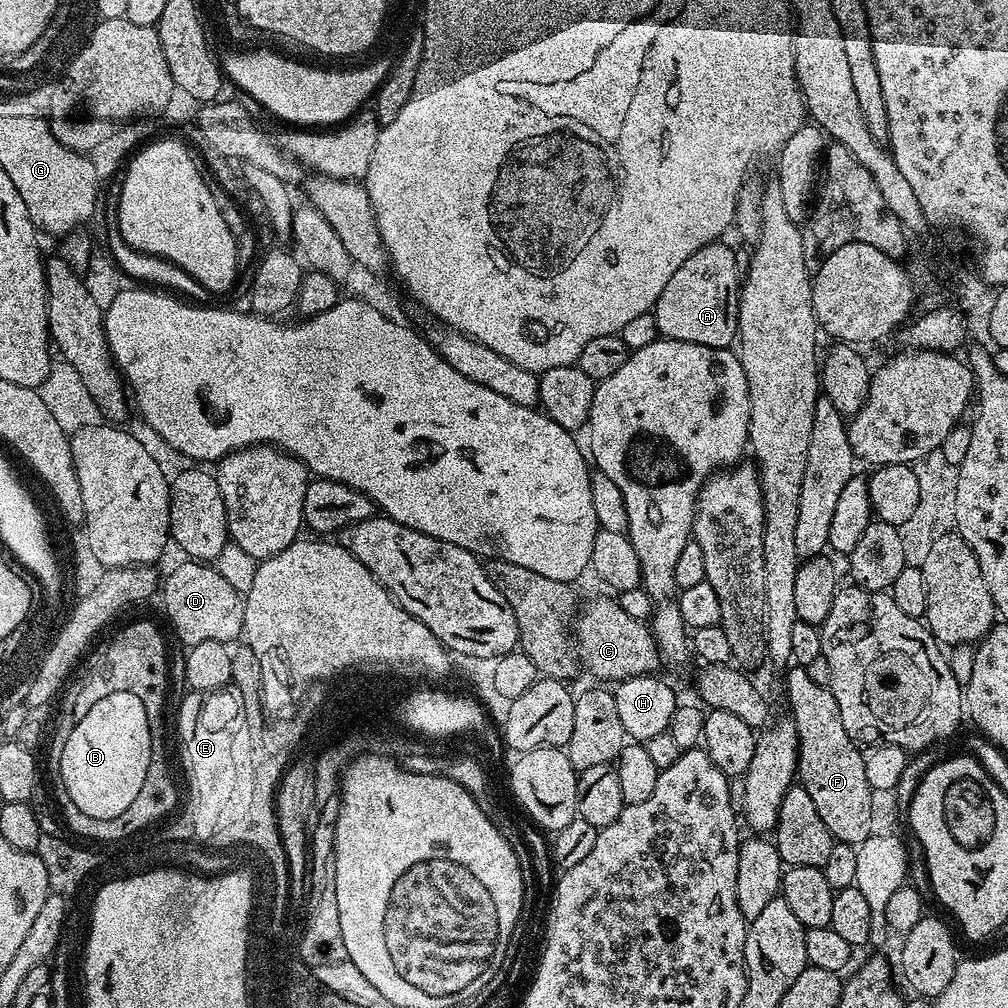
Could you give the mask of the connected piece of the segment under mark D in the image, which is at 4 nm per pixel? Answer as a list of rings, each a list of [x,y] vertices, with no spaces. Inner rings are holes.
[[[191,558],[181,561],[172,573],[162,580],[164,612],[168,615],[177,638],[188,648],[198,646],[198,642],[222,642],[231,645],[239,641],[244,631],[242,593],[234,590],[234,586],[230,586],[230,582],[226,582],[226,578],[222,578],[222,574],[218,574],[218,570],[211,563]]]

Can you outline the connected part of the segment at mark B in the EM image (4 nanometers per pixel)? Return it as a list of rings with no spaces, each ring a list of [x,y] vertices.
[[[115,692],[104,696],[86,714],[82,714],[70,734],[59,745],[60,748],[60,780],[64,783],[63,795],[69,796],[78,806],[82,814],[90,814],[90,818],[103,820],[122,814],[126,806],[138,794],[140,784],[146,782],[146,770],[152,761],[152,739],[150,738],[150,722],[146,722],[146,709],[142,702],[134,698],[134,694]]]

